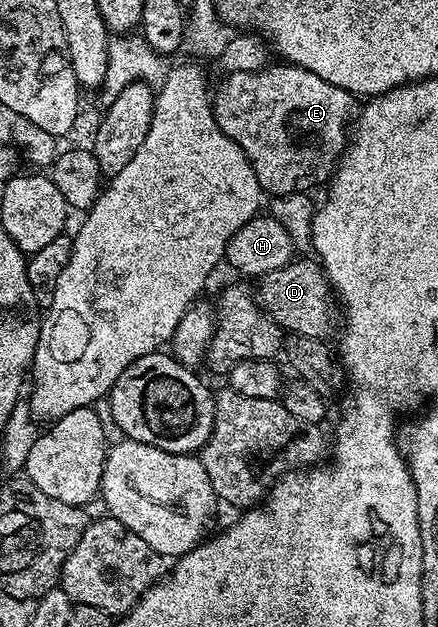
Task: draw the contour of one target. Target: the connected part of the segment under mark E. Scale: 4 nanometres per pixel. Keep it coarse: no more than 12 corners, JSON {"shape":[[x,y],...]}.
{"shape":[[282,61],[231,70],[215,121],[270,197],[333,176],[355,96]]}

